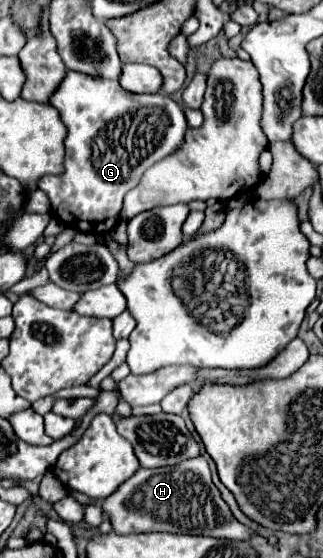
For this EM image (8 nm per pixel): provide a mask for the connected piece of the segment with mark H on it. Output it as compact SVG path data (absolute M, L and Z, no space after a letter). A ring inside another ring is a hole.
M202 455L186 459L172 467L138 469L116 493L102 501L102 511L114 527L114 533L142 533L142 531L168 531L186 535L206 535L218 539L250 539L256 535L252 529L234 519L220 491L210 479L208 463Z

